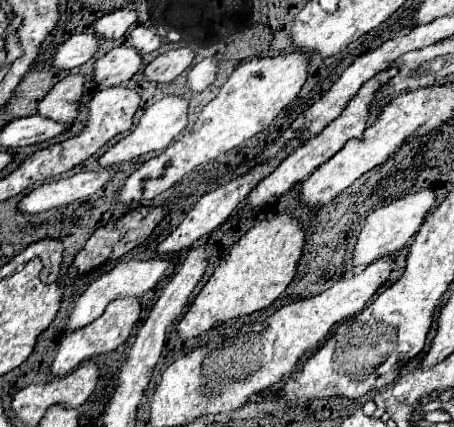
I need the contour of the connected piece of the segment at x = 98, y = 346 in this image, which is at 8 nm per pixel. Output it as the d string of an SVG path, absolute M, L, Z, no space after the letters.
M124 297L124 299L116 299L112 301L104 315L98 317L94 323L74 331L74 333L68 333L60 345L58 345L58 353L56 353L56 359L52 363L52 373L54 375L66 375L70 371L74 371L80 363L84 363L86 359L92 359L96 355L102 355L102 353L108 353L108 351L114 351L118 345L122 345L134 323L140 319L140 311L142 311L142 305L140 305L140 299L138 297Z

